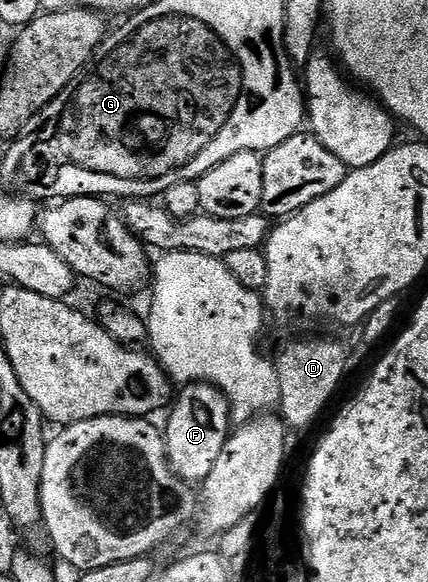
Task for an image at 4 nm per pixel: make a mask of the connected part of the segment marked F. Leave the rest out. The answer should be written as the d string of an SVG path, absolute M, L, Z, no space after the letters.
M195 381L185 384L179 391L182 392L173 396L169 408L170 420L164 426L166 457L171 471L178 478L186 484L198 485L211 473L216 459L232 434L230 403L211 383Z

